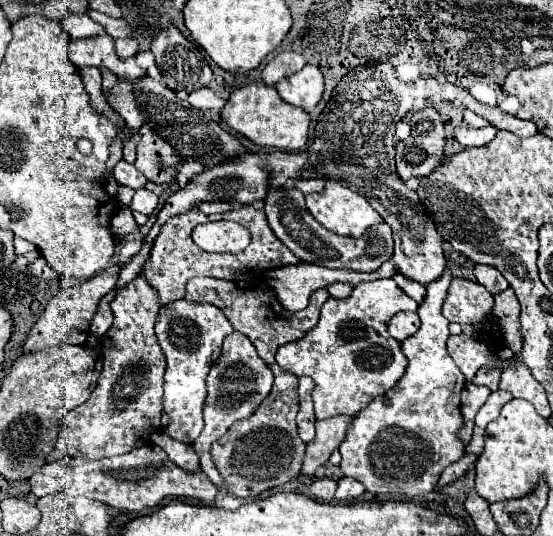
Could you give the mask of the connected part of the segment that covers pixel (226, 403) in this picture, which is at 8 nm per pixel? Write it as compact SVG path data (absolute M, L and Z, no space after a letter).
M232 332L230 336L226 336L224 346L222 346L222 356L216 360L216 364L212 366L212 370L208 374L208 398L204 404L204 428L202 428L202 434L198 436L198 440L192 444L200 456L204 474L218 488L222 488L224 484L222 484L222 476L214 468L214 462L210 456L210 444L214 440L218 440L220 436L224 436L226 430L232 426L232 422L252 416L254 410L262 404L262 400L270 394L272 382L274 382L274 374L264 364L264 360L258 356L254 344L244 334L238 334L238 332Z

